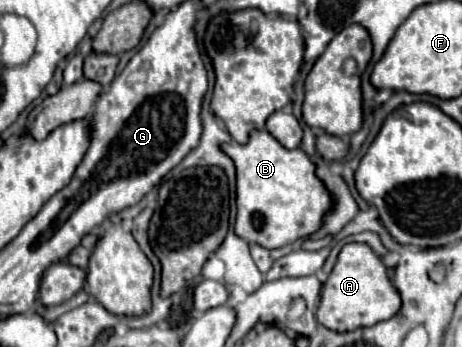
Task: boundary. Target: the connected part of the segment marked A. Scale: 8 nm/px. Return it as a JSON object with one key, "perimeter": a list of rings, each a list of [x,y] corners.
{"perimeter":[[[347,243],[341,249],[329,279],[323,283],[317,319],[331,331],[353,331],[391,319],[399,311],[399,307],[399,291],[393,285],[381,257],[375,255],[373,249],[365,243]]]}

